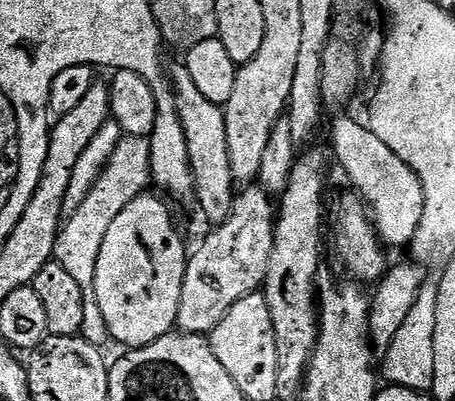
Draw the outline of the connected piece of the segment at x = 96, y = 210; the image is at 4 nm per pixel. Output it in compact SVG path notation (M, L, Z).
M124 135L103 172L97 177L91 192L87 194L87 199L66 219L57 238L54 261L59 262L70 273L83 291L83 328L80 337L97 349L102 349L110 341L109 329L95 293L95 269L98 268L103 239L107 236L112 221L131 204L131 200L148 191L151 181L149 139Z

